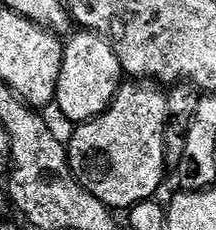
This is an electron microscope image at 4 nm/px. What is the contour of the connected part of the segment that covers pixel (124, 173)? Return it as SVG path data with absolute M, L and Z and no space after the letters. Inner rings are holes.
M126 81L119 87L116 97L103 115L79 123L73 128L74 136L68 139L70 168L75 177L100 201L115 213L129 212L131 207L157 196L166 179L166 124L170 122L167 92L150 81Z

